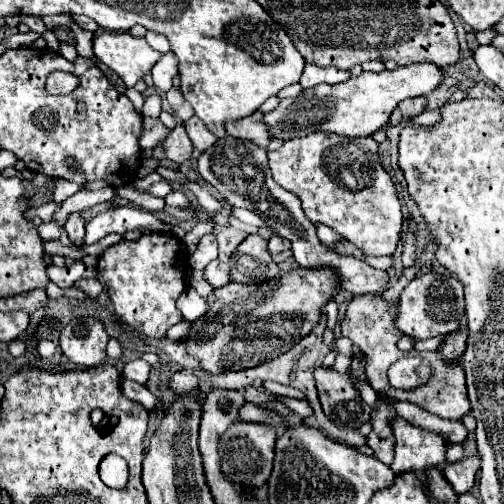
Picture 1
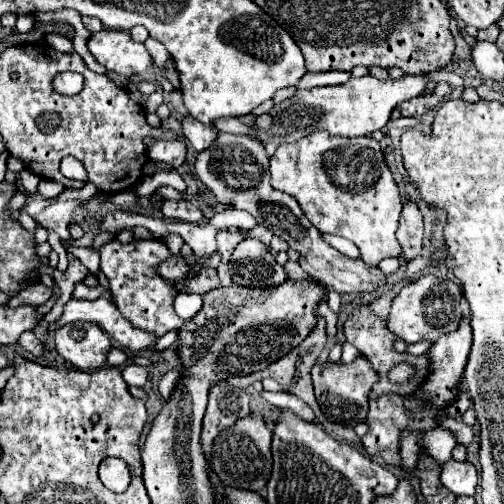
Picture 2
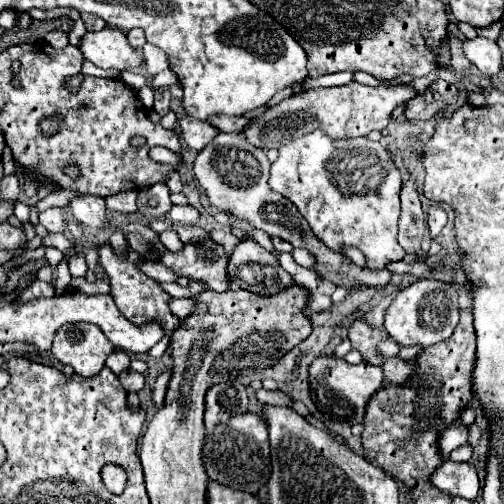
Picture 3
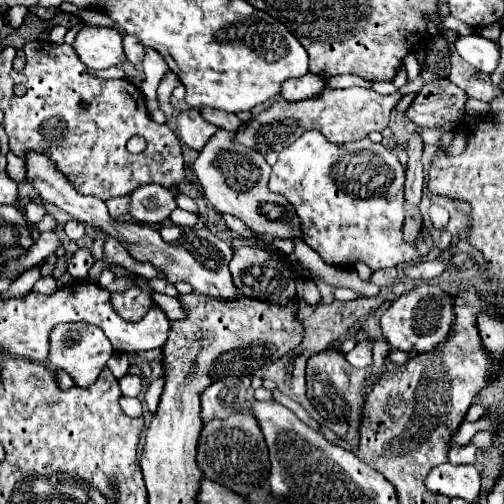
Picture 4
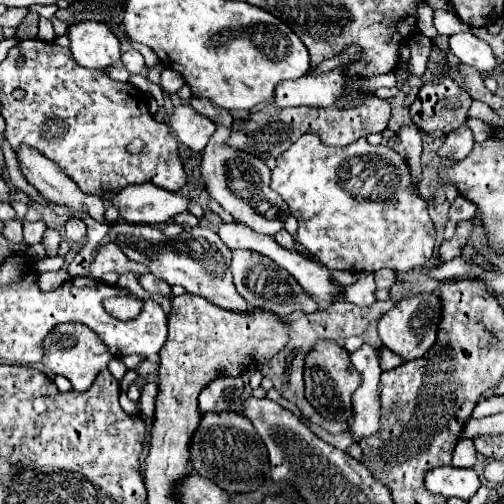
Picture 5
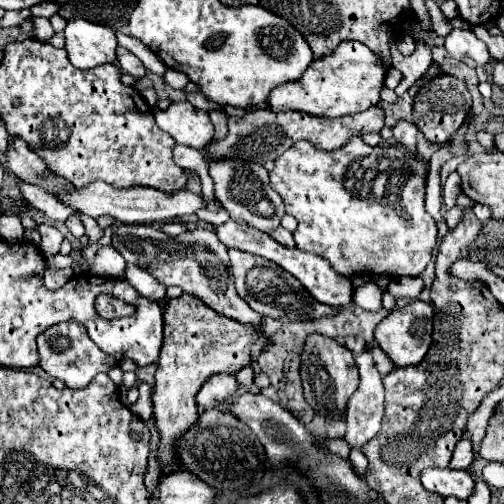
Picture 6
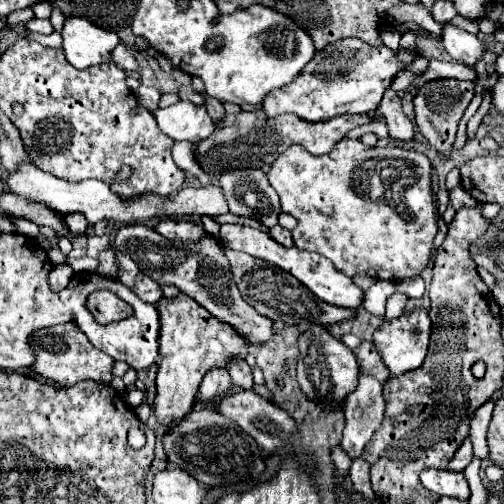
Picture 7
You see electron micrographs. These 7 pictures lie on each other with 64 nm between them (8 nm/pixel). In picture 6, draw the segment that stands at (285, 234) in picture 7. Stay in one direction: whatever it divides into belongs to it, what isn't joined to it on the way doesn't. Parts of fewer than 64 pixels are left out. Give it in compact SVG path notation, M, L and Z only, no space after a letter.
M280 226L280 228L276 228L276 232L272 232L270 236L272 236L276 242L284 244L286 248L292 248L292 246L296 246L296 244L294 244L294 238L292 238L292 234L290 234L288 230L284 230L282 226Z

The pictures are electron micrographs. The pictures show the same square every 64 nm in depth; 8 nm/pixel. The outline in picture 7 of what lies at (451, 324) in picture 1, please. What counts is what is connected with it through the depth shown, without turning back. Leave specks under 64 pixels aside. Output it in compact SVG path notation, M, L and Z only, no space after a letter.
M414 310L412 314L404 314L396 320L384 320L382 326L374 332L374 346L382 356L382 362L390 370L390 376L402 376L422 366L428 352L430 338L430 318L426 310Z

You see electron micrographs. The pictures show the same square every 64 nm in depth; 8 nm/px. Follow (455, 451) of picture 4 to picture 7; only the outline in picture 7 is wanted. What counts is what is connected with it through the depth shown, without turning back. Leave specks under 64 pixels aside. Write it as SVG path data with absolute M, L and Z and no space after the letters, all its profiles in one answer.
M466 438L464 440L464 444L460 446L460 450L454 454L454 458L450 460L450 464L448 464L448 470L452 470L452 472L464 472L464 468L472 462L472 442L470 442L470 438Z

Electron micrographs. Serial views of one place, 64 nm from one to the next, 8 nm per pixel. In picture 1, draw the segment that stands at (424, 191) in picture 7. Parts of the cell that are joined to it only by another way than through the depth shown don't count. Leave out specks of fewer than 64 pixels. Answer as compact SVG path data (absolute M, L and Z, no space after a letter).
M314 132L284 142L276 152L268 154L268 160L276 184L300 198L306 216L314 224L336 230L366 256L392 256L396 252L404 218L402 204L390 174L380 164L378 144L370 136L340 138Z

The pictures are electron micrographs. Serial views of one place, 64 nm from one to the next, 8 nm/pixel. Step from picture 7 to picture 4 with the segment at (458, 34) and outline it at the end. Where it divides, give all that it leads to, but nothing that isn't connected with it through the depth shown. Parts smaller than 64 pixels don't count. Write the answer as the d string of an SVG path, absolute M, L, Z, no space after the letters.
M478 34L460 36L454 42L454 48L460 54L460 58L464 58L468 64L472 64L474 68L478 68L484 74L492 74L498 66L500 50L496 48L494 42L478 36Z

